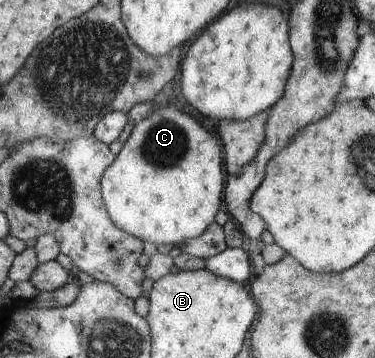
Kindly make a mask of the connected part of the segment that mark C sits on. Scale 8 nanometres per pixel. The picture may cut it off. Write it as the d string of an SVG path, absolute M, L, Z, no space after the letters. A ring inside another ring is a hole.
M163 107L136 123L123 148L100 181L102 198L109 217L136 238L155 245L171 243L177 246L184 239L203 234L215 221L223 203L223 161L219 141L191 115L177 107Z

